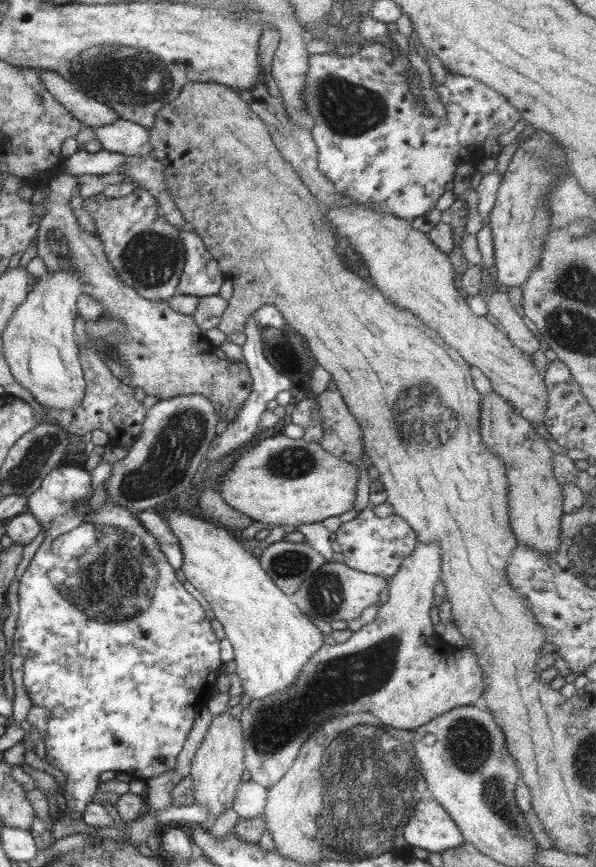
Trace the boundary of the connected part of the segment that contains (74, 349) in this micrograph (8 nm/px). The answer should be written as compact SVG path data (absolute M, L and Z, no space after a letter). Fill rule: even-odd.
M62 269L47 273L38 284L30 286L31 293L28 294L27 301L16 309L10 324L1 335L4 343L2 353L7 359L16 382L19 382L26 390L31 391L34 400L40 405L55 411L76 408L84 400L86 388L79 359L79 344L74 332L74 319L76 315L79 315L77 301L85 292L85 286L79 280L79 276L76 276L71 270L75 269Z

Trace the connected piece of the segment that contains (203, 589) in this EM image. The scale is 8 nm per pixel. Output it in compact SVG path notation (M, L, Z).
M173 503L165 509L170 509L165 519L167 525L179 538L180 550L183 553L181 566L188 582L206 598L214 611L214 618L219 620L225 632L225 638L231 642L236 662L236 674L241 678L243 694L256 700L266 698L270 694L284 692L297 678L305 664L322 648L328 638L312 623L292 601L282 592L276 583L264 572L260 561L254 557L249 548L243 548L234 539L232 529L224 528L216 523L210 523L204 518L198 518L187 511L172 509Z

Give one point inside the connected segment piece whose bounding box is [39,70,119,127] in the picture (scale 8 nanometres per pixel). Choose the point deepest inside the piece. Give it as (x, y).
(90, 112)

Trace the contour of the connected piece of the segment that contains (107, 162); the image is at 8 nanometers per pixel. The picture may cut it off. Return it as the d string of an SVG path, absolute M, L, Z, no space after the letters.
M103 148L96 153L78 150L66 158L66 172L74 176L80 176L81 174L104 176L118 172L125 165L124 159L125 155L110 152Z

